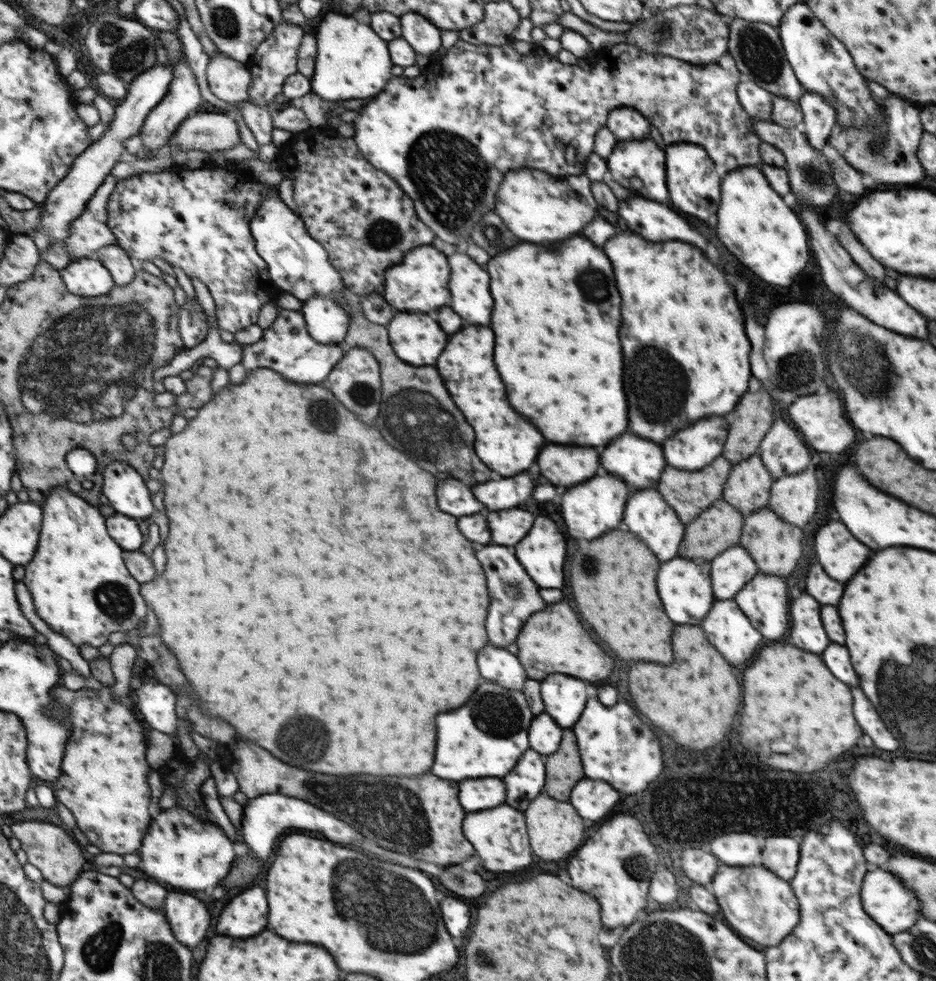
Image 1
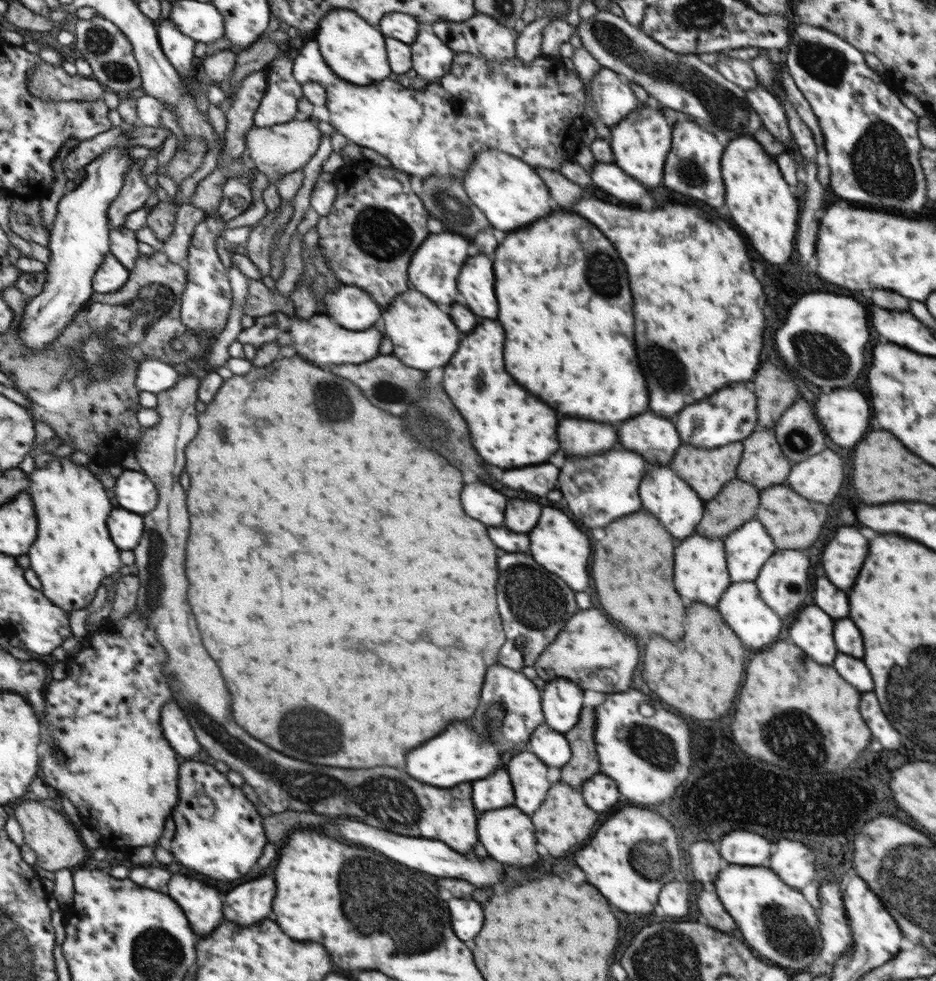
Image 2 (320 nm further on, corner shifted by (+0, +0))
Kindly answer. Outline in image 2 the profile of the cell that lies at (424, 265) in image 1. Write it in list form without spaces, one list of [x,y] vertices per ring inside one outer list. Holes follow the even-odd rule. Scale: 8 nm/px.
[[[441,232],[427,236],[427,240],[423,240],[423,248],[419,248],[419,252],[414,252],[415,260],[411,260],[410,287],[424,295],[427,292],[427,296],[431,296],[435,304],[463,304],[465,300],[455,288],[455,278],[464,263],[463,260],[467,258],[467,246],[469,242],[457,234]]]

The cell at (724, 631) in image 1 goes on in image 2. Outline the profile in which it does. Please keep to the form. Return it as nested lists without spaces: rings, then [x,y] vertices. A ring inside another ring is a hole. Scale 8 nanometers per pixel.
[[[753,581],[731,583],[731,588],[727,589],[727,596],[723,600],[718,600],[716,608],[724,623],[731,627],[740,640],[743,638],[743,644],[747,648],[761,648],[765,644],[775,642],[779,630],[781,630],[780,616],[763,600],[760,592]]]

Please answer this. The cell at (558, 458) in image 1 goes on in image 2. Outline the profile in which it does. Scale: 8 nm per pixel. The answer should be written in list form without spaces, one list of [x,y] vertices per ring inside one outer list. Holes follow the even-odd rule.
[[[565,418],[559,424],[559,436],[563,436],[563,452],[567,456],[587,456],[609,450],[617,442],[615,430],[609,424]]]

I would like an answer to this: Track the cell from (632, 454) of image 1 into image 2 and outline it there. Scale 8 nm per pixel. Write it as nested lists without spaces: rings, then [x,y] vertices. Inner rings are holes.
[[[653,412],[625,420],[619,428],[619,447],[635,451],[653,466],[668,465],[679,444],[675,424]]]

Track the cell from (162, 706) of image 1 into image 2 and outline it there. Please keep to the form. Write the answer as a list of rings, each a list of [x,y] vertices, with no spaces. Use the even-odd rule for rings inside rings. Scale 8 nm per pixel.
[[[175,700],[162,711],[162,727],[167,730],[167,740],[181,756],[197,756],[201,752],[198,734],[189,722],[187,712]]]

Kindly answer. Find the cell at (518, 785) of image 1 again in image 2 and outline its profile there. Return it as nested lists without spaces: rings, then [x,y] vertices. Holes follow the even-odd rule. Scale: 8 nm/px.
[[[527,749],[515,752],[507,764],[507,772],[511,772],[511,780],[515,780],[515,806],[527,814],[539,808],[549,790],[545,765]]]

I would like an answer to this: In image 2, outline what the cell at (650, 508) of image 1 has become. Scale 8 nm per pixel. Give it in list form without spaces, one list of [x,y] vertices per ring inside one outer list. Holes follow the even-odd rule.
[[[668,465],[653,466],[640,483],[639,492],[645,511],[653,514],[675,540],[683,540],[693,534],[698,526],[701,512],[704,512],[703,502],[698,494],[681,477],[677,476]]]

